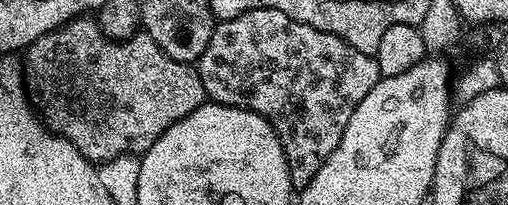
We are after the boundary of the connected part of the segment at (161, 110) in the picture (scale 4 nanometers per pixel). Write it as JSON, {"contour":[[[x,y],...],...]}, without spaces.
{"contour":[[[94,16],[74,18],[71,22],[66,22],[60,28],[48,32],[44,36],[40,36],[40,40],[36,40],[33,44],[26,47],[24,51],[24,81],[26,84],[26,93],[30,99],[30,105],[34,107],[35,111],[40,112],[40,117],[46,129],[54,134],[59,134],[62,138],[67,138],[89,162],[95,164],[112,161],[114,158],[122,155],[141,156],[145,154],[146,150],[152,148],[154,141],[169,126],[176,124],[180,120],[184,120],[184,116],[188,116],[196,108],[200,108],[203,102],[207,101],[206,89],[202,83],[202,77],[198,75],[197,69],[191,63],[172,60],[172,56],[164,53],[156,44],[156,40],[152,40],[152,36],[148,36],[145,32],[133,34],[131,38],[123,42],[112,40],[98,27],[98,19]]]}

